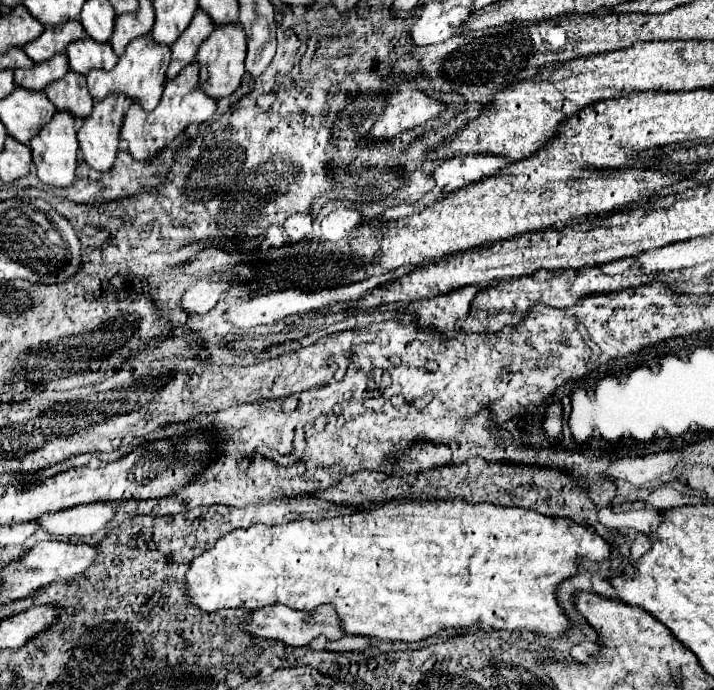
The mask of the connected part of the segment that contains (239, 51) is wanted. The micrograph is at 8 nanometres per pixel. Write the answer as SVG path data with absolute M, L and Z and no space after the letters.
M239 21L215 27L213 33L199 45L195 59L201 65L201 87L209 97L221 99L231 95L239 87L241 77L245 73L245 51L247 51L245 31L239 25Z

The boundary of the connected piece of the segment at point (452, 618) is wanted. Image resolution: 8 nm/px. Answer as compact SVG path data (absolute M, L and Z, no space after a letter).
M391 499L391 501L375 501L367 503L359 509L359 513L351 515L339 515L333 519L321 519L321 521L293 521L287 525L253 525L249 529L237 529L227 535L223 535L215 547L207 549L203 555L195 557L191 561L191 567L185 575L185 597L195 607L201 607L203 611L217 611L217 609L247 609L253 611L257 607L273 605L275 601L285 603L297 611L311 613L319 605L333 605L337 611L337 617L341 621L341 629L347 635L361 635L361 637L373 637L379 641L421 641L425 637L435 635L441 629L479 629L479 623L491 629L509 629L509 631L531 631L541 633L545 637L559 637L563 631L571 627L569 619L563 615L561 607L557 605L555 593L557 585L577 573L577 559L587 557L591 561L605 561L609 557L609 545L603 541L595 531L589 531L589 527L581 527L565 517L545 517L541 513L535 513L531 509L523 507L501 507L493 503L469 503L465 499Z

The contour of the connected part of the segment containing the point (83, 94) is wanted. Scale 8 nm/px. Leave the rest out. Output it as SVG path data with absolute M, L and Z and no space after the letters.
M69 71L63 79L49 83L43 93L57 109L69 109L77 119L83 119L93 109L93 97L87 89L85 75L75 71Z

